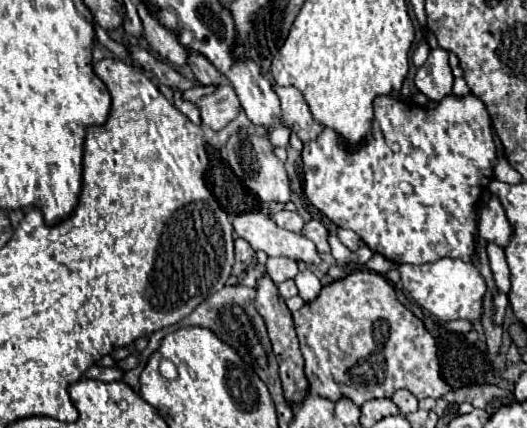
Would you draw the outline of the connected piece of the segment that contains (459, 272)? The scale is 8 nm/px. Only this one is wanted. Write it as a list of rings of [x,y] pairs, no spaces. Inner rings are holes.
[[[442,258],[440,262],[420,264],[420,266],[398,264],[398,272],[400,272],[402,288],[434,318],[438,318],[442,322],[448,322],[448,320],[476,322],[476,320],[480,320],[480,316],[484,312],[482,298],[488,288],[474,264],[462,262],[462,260],[452,260],[452,258]]]

